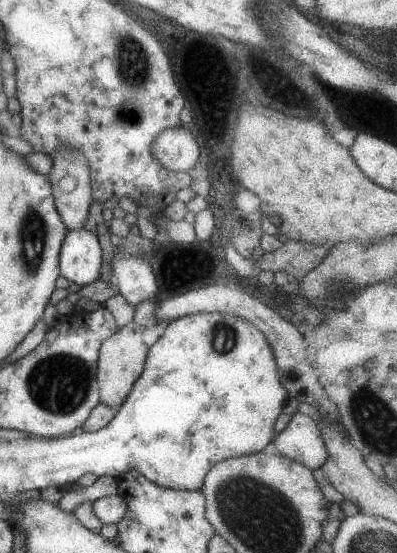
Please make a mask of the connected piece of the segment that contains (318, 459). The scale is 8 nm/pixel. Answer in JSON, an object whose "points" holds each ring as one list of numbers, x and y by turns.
{"points":[[297,412,281,433,274,436,273,445,279,455,314,470,327,461,327,447,317,423]]}

